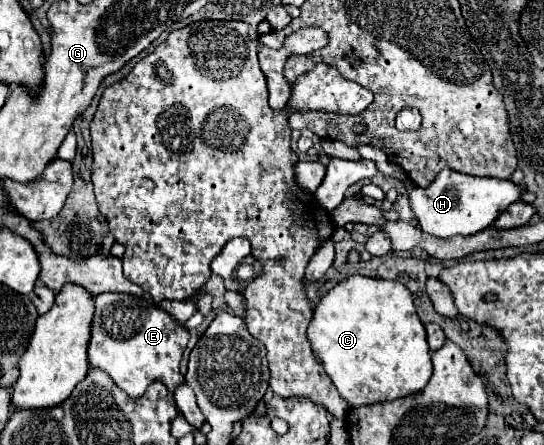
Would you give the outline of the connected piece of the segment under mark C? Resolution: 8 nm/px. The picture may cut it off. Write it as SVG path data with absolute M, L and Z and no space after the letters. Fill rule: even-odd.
M353 275L345 281L339 281L315 305L313 317L307 327L307 337L317 361L323 365L325 373L331 377L331 381L351 407L393 401L409 393L417 393L429 383L433 373L425 327L417 315L409 289L399 281L373 279L363 275Z

